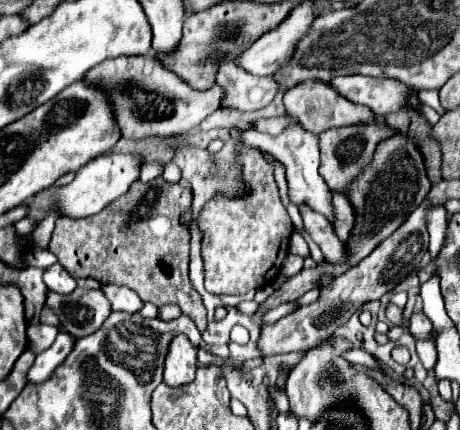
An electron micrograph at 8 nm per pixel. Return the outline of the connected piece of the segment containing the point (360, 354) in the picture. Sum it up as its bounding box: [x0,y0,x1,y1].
[341,348,381,370]

